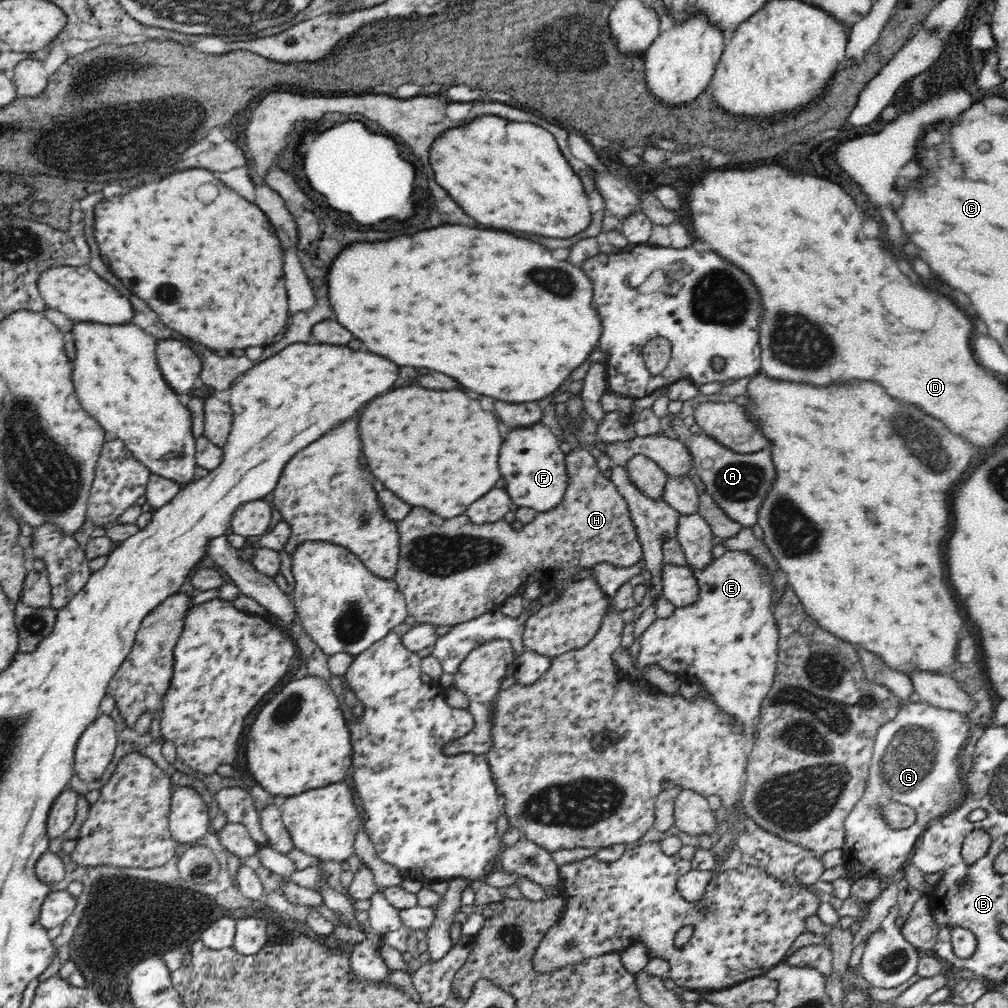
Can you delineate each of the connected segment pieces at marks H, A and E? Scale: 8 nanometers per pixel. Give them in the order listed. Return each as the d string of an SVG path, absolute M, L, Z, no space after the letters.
M573 437L566 445L564 445L564 463L566 463L566 472L568 476L568 487L564 492L564 499L561 504L558 504L554 509L547 512L536 512L534 518L530 522L524 522L520 531L510 530L510 525L504 519L496 520L496 522L484 522L484 524L476 524L472 522L466 516L458 516L458 518L450 518L450 520L444 520L436 514L432 514L430 510L424 510L424 508L412 508L408 512L408 516L405 516L402 520L396 522L399 535L399 548L398 550L398 562L396 562L396 574L392 576L392 580L396 581L398 589L404 596L405 604L408 613L412 615L417 624L431 624L435 625L434 631L438 636L445 634L450 626L454 624L460 624L460 622L468 622L476 616L482 616L485 613L493 613L499 610L508 598L514 598L521 595L524 588L533 582L538 582L541 590L558 592L558 598L551 601L548 605L542 606L539 611L533 615L533 620L530 623L524 625L524 632L522 632L522 642L525 650L533 650L542 656L560 656L568 651L582 648L586 646L596 631L601 627L602 617L606 616L606 613L610 610L614 610L614 602L601 588L600 583L593 577L593 573L590 569L600 563L608 563L612 566L626 568L634 566L638 561L642 559L642 547L637 540L637 533L635 527L630 521L630 512L627 503L624 498L618 493L616 486L608 478L604 478L603 472L596 464L596 457L594 457L589 451L581 446L582 443Z
M671 418L668 423L669 429L672 429L677 439L691 452L696 475L700 476L706 487L705 492L712 501L729 519L743 527L751 528L756 524L756 514L776 477L770 450L762 449L754 453L740 454L714 441L704 432L690 433L681 418Z
M747 550L726 551L704 568L695 568L689 562L686 562L686 566L692 571L692 576L696 577L699 600L689 606L676 607L673 614L657 618L640 632L637 637L641 646L637 667L658 665L670 674L688 676L690 680L699 681L724 712L741 722L741 730L751 738L751 743L760 714L760 704L767 697L776 674L779 630L774 623L774 609L771 609L772 589L766 581L766 575L754 563Z

